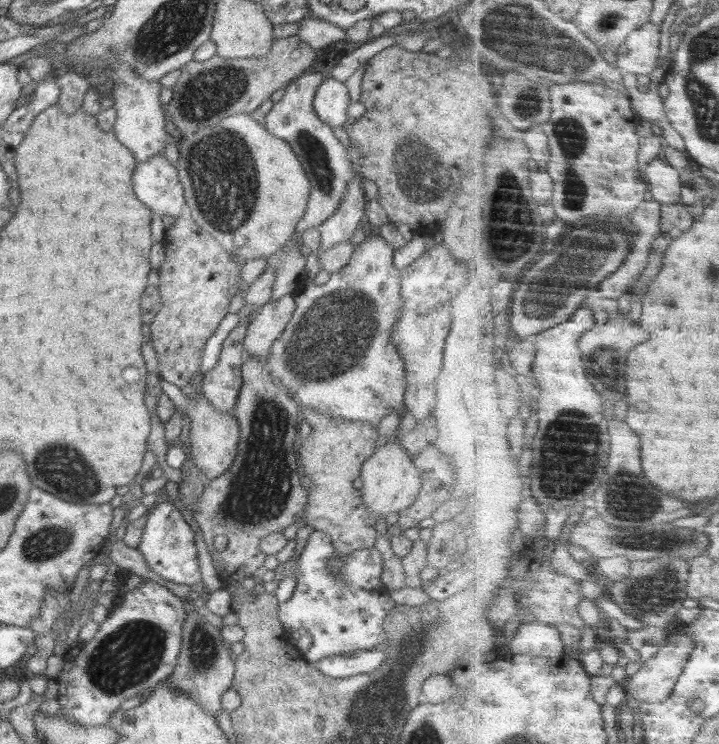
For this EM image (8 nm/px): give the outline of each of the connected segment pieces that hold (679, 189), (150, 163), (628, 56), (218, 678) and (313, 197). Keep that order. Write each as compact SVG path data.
M664 157L653 160L645 172L650 184L650 195L662 204L682 202L684 185L681 172Z
M164 154L137 162L132 180L138 200L150 206L158 216L178 218L183 215L185 192L177 168Z
M654 22L645 24L629 36L625 46L618 50L618 66L621 73L631 72L634 75L648 74L652 77L660 73L658 60L662 54L662 30L660 25Z
M196 611L185 612L185 621L182 625L182 648L178 655L173 673L162 683L168 683L173 689L179 690L194 699L196 704L202 706L214 718L220 714L222 709L222 693L232 688L235 665L234 654L229 645L226 644L221 629L211 625L203 615Z
M315 67L298 76L286 86L284 96L280 101L274 103L264 120L264 126L266 126L266 130L270 130L270 134L283 138L290 145L310 181L307 209L291 239L294 240L292 243L294 246L302 245L304 231L326 222L326 219L334 214L342 202L347 184L356 176L346 147L338 141L332 132L332 127L322 122L314 110L313 100L322 81L322 73Z

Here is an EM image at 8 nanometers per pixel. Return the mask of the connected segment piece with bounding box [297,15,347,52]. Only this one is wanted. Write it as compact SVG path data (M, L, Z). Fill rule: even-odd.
M308 15L298 23L298 37L318 52L333 42L346 39L346 30L321 18Z

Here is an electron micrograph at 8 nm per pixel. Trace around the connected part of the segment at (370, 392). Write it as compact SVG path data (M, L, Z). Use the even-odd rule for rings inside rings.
M381 236L366 237L364 242L360 242L352 252L352 258L346 266L332 277L326 284L318 286L314 282L304 284L302 288L296 290L294 297L294 312L283 330L283 333L271 344L271 349L268 355L267 368L272 377L276 378L286 390L288 394L296 400L300 401L305 407L314 409L327 417L333 419L344 419L349 421L360 421L371 425L376 425L382 420L384 415L390 413L402 414L405 412L404 395L406 392L406 363L402 361L399 350L395 347L393 340L391 340L391 330L393 324L396 322L398 310L404 306L401 292L401 270L394 266L393 249Z

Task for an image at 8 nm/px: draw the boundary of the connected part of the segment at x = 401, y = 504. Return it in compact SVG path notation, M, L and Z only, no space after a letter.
M399 437L388 440L388 442L377 448L361 466L361 480L363 486L361 491L362 504L368 512L379 520L388 514L400 513L416 501L421 489L421 472L414 464L413 458L400 444Z

